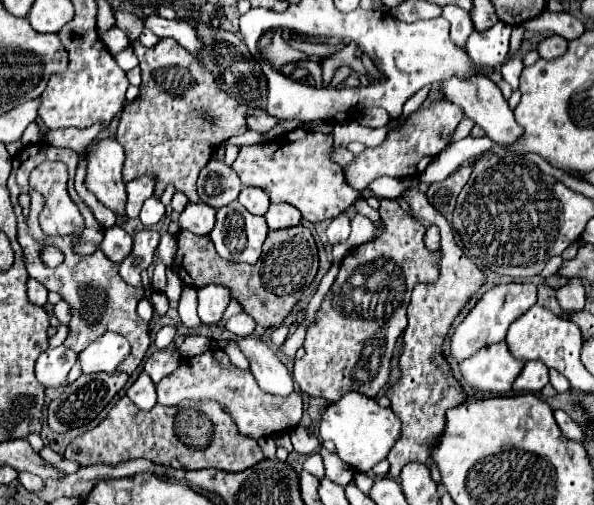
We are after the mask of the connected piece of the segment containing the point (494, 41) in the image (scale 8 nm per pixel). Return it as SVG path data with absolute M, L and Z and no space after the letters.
M497 22L493 28L485 32L471 34L465 52L477 66L495 68L497 64L503 64L507 58L509 36L511 36L511 26L507 26L505 22Z

